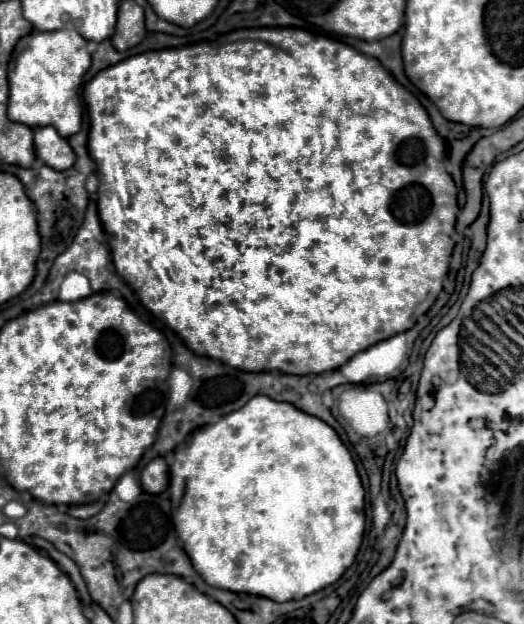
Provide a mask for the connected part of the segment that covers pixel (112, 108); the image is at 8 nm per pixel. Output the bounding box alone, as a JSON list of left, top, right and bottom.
[84,28,458,376]

